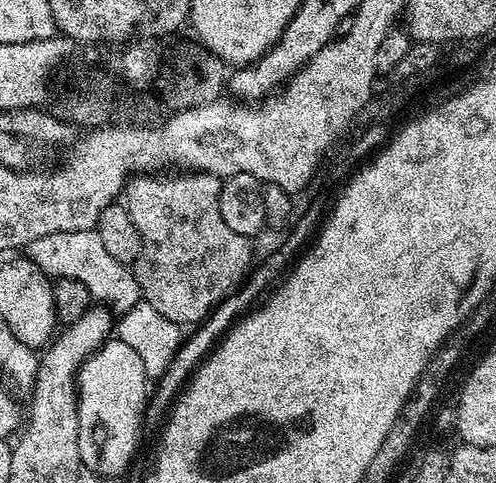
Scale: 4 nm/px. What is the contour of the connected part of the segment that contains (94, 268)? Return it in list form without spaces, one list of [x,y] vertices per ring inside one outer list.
[[[81,229],[39,236],[27,246],[27,255],[48,278],[65,277],[80,280],[89,288],[96,302],[112,307],[116,314],[122,315],[142,300],[140,285],[134,274],[128,266],[118,263],[117,259],[102,246],[96,230]]]

